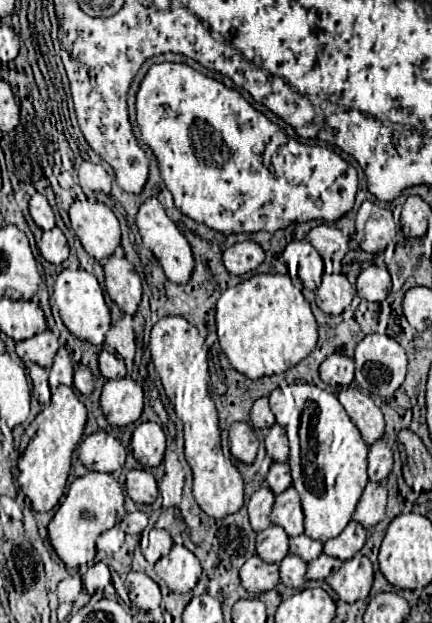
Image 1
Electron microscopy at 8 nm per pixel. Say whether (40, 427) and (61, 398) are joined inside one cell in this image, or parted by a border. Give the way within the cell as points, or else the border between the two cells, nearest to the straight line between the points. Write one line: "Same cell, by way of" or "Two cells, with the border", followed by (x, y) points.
Same cell, by way of (55, 419)

